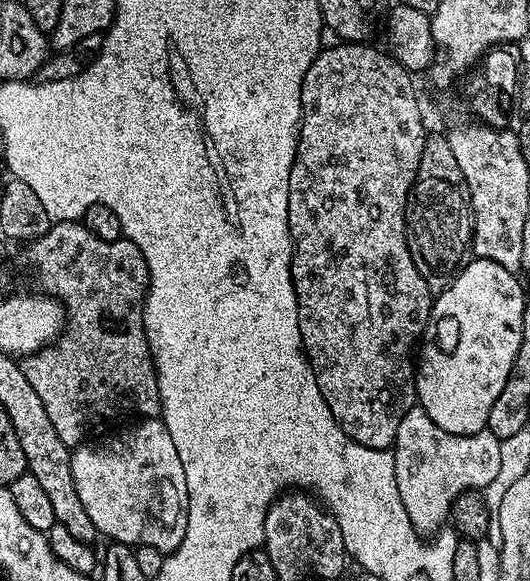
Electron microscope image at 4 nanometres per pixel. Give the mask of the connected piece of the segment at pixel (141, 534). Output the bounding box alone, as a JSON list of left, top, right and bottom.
[72,417,186,547]

